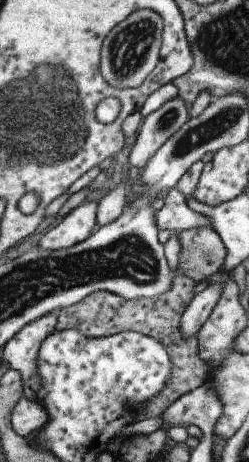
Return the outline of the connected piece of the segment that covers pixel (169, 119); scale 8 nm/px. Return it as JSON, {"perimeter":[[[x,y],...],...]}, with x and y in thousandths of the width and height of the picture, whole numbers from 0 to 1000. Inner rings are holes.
{"perimeter":[[[715,212],[663,221],[639,236],[578,253],[550,279],[550,303],[518,335],[518,353],[562,370],[598,344],[711,286],[767,249],[735,216]]]}

